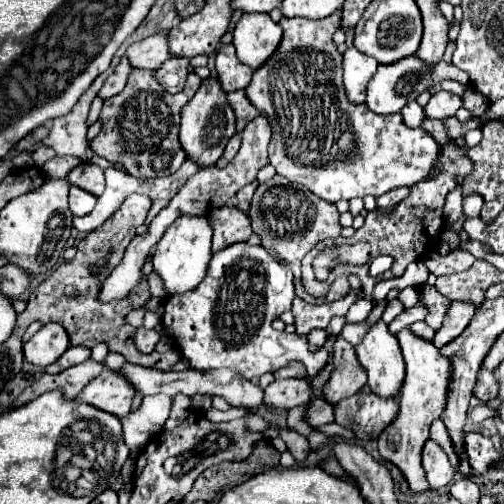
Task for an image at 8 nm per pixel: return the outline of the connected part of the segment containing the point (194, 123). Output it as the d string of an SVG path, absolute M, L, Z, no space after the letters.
M215 77L203 81L195 97L181 111L181 131L179 141L183 143L183 151L187 159L199 163L199 167L213 167L217 159L223 155L227 141L235 135L235 115L227 103L227 95L221 89Z

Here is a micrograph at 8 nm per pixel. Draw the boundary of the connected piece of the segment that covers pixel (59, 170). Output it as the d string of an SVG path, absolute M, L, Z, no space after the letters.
M53 157L41 169L47 177L65 177L79 163L83 163L79 157Z

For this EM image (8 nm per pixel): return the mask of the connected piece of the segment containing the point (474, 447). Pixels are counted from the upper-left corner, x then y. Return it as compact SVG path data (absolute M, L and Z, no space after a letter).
M465 433L465 449L469 453L469 463L475 473L487 473L489 469L499 467L503 461L491 439L481 433Z

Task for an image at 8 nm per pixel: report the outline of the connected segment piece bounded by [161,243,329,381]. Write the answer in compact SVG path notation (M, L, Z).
M235 243L211 257L211 263L207 267L205 279L199 283L197 289L173 295L165 301L165 315L161 319L169 339L179 347L179 353L189 361L193 369L217 369L217 367L231 367L239 371L243 377L261 377L263 373L273 373L285 363L299 361L307 367L307 381L313 381L321 369L327 365L329 351L319 349L317 353L311 353L307 349L307 337L299 337L295 333L275 331L271 323L281 317L281 313L291 311L291 303L295 299L293 291L293 273L287 265L281 265L275 261L273 255L269 255L261 245L247 245L247 243Z

